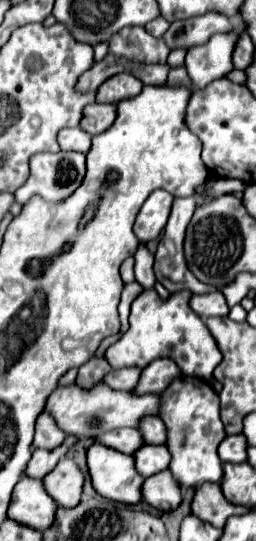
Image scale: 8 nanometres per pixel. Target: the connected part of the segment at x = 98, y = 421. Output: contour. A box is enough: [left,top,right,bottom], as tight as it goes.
[43,382,161,442]

